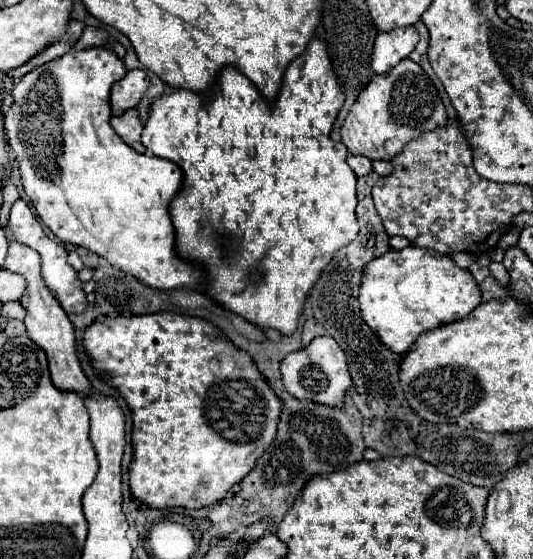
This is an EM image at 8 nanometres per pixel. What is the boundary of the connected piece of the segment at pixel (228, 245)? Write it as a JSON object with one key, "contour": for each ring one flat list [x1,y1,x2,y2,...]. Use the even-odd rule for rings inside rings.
{"contour":[[316,37,310,41,308,49,296,61,292,61,290,67,286,69,284,85,276,97,276,103,268,103,256,91,256,87,254,87,254,83,250,83,250,79,246,79,238,69,228,67,222,71,222,75,218,77,218,83,212,87,210,99,206,99,204,95,198,95,198,93,190,93,186,89,174,89,172,93,158,97,150,109,150,117,148,117,144,133,142,133,144,147,148,151,152,151,156,157,162,157,162,159,176,163,184,175,182,189,176,193,176,197,168,205,170,219,172,219,174,231,176,231,176,253,182,259,188,259,204,269,204,293,206,295,210,295,226,311,240,315,242,319,246,319,248,323,258,327,262,333,266,333,268,329,276,329,282,335,296,333,298,319,304,309,304,301,310,295,316,281,320,279,320,273,332,261,332,257,336,255,336,251,340,247,346,247,348,243,352,243,358,237,360,227,358,227,356,213,354,213,354,209,356,209,356,175,354,175,354,171,350,171,350,167,346,163,346,157,348,157,346,145,334,143,330,139,330,131,334,127,334,121,336,121,342,105,344,105,344,95,334,79,334,71,330,67,326,45]]}

